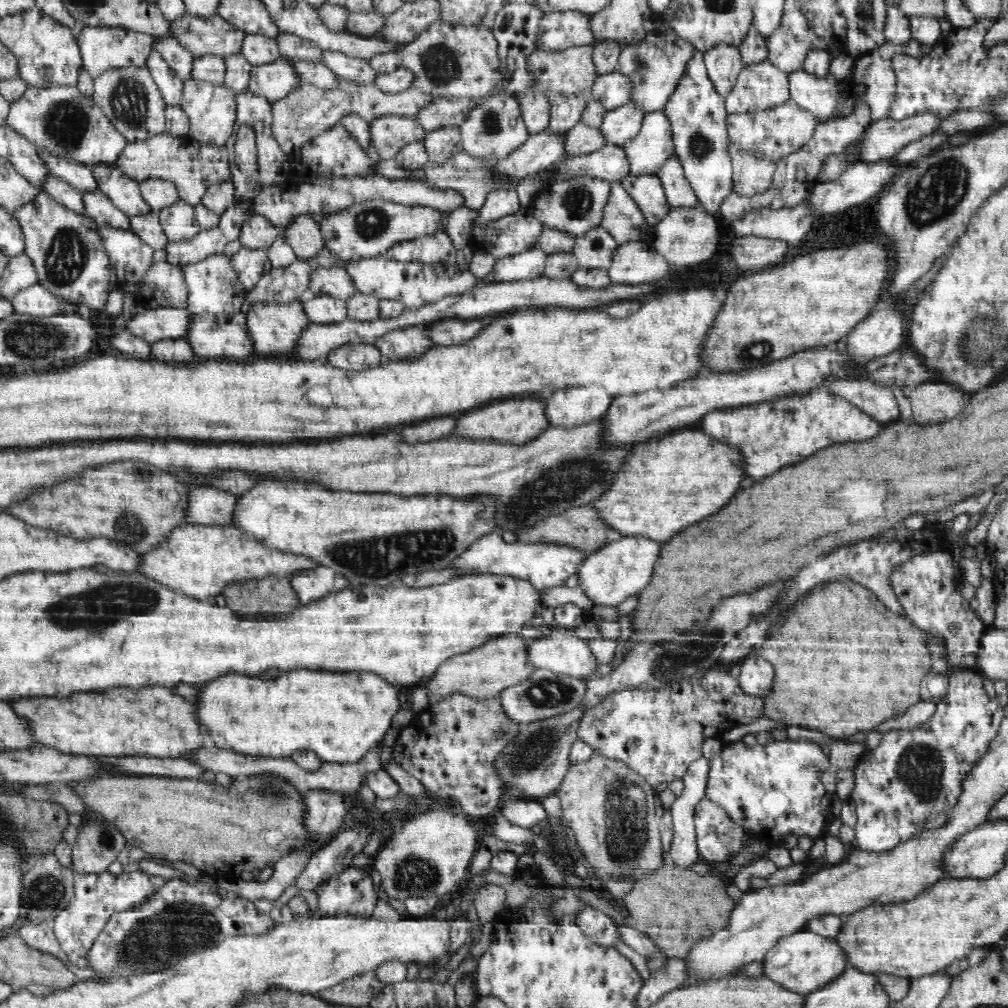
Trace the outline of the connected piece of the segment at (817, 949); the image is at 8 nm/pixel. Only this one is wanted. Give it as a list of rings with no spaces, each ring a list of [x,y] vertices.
[[[808,930],[782,937],[763,958],[764,976],[803,996],[833,981],[848,966],[848,953],[841,948],[836,937],[820,936]]]

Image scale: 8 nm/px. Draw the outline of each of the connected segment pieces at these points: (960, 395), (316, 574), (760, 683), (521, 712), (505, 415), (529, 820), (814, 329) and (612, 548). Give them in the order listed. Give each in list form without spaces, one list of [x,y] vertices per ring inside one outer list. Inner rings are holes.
[[[946,382],[921,384],[906,392],[911,402],[912,421],[920,424],[942,423],[962,412],[969,396]]]
[[[325,565],[297,570],[295,573],[289,582],[297,592],[302,605],[318,600],[331,592],[338,592],[351,586],[350,582],[342,574]]]
[[[760,655],[744,657],[740,662],[738,682],[744,693],[765,698],[772,688],[774,668]]]
[[[537,669],[528,679],[502,691],[498,699],[503,711],[513,720],[528,724],[575,709],[585,697],[586,689],[587,681],[584,679],[554,674],[551,670]]]
[[[506,398],[489,402],[484,407],[459,418],[451,436],[524,444],[541,436],[549,426],[549,419],[546,417],[546,404],[535,399]]]
[[[506,796],[506,800],[502,800],[502,808],[498,812],[512,824],[513,828],[537,829],[539,824],[549,818],[540,799]]]
[[[860,242],[848,248],[818,250],[808,256],[798,256],[780,268],[754,272],[728,288],[726,308],[718,312],[714,336],[710,336],[710,370],[738,372],[742,368],[762,368],[772,361],[791,356],[811,345],[830,345],[846,337],[877,307],[884,282],[890,276],[888,248],[878,242]]]
[[[626,536],[619,540],[606,544],[604,548],[586,555],[584,561],[580,564],[575,576],[578,579],[579,587],[584,590],[584,594],[597,605],[617,606],[624,602],[628,596],[639,593],[646,584],[650,582],[650,576],[655,571],[657,564],[660,563],[660,554],[662,554],[662,542],[650,540],[644,536]]]

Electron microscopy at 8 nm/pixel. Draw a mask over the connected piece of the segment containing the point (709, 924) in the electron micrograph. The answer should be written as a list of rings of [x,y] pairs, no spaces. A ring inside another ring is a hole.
[[[666,861],[660,870],[656,870],[654,874],[648,874],[648,878],[644,882],[638,883],[624,897],[626,908],[630,913],[625,923],[629,927],[647,934],[658,950],[664,951],[667,958],[676,957],[684,960],[690,956],[692,948],[698,942],[708,940],[710,936],[714,936],[718,931],[726,930],[729,926],[729,919],[737,908],[737,901],[728,898],[724,878],[726,876],[719,874],[718,871],[713,872],[712,875],[700,876],[695,871],[683,869]]]

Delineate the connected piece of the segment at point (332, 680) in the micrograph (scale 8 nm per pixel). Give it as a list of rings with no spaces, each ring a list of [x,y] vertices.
[[[294,669],[284,672],[280,678],[276,680],[262,680],[262,678],[254,678],[254,680],[246,680],[246,676],[226,676],[226,680],[218,680],[218,684],[208,682],[204,686],[210,688],[197,688],[198,694],[196,705],[198,705],[198,713],[200,713],[200,723],[206,731],[206,746],[213,744],[224,750],[234,750],[236,754],[247,754],[248,756],[268,756],[270,758],[286,758],[292,756],[294,750],[310,750],[316,752],[324,763],[355,763],[358,762],[369,748],[383,740],[382,736],[387,734],[388,728],[391,728],[391,722],[394,714],[400,710],[400,688],[396,688],[394,684],[388,684],[386,680],[380,680],[376,674],[372,672],[306,672],[307,669]]]

